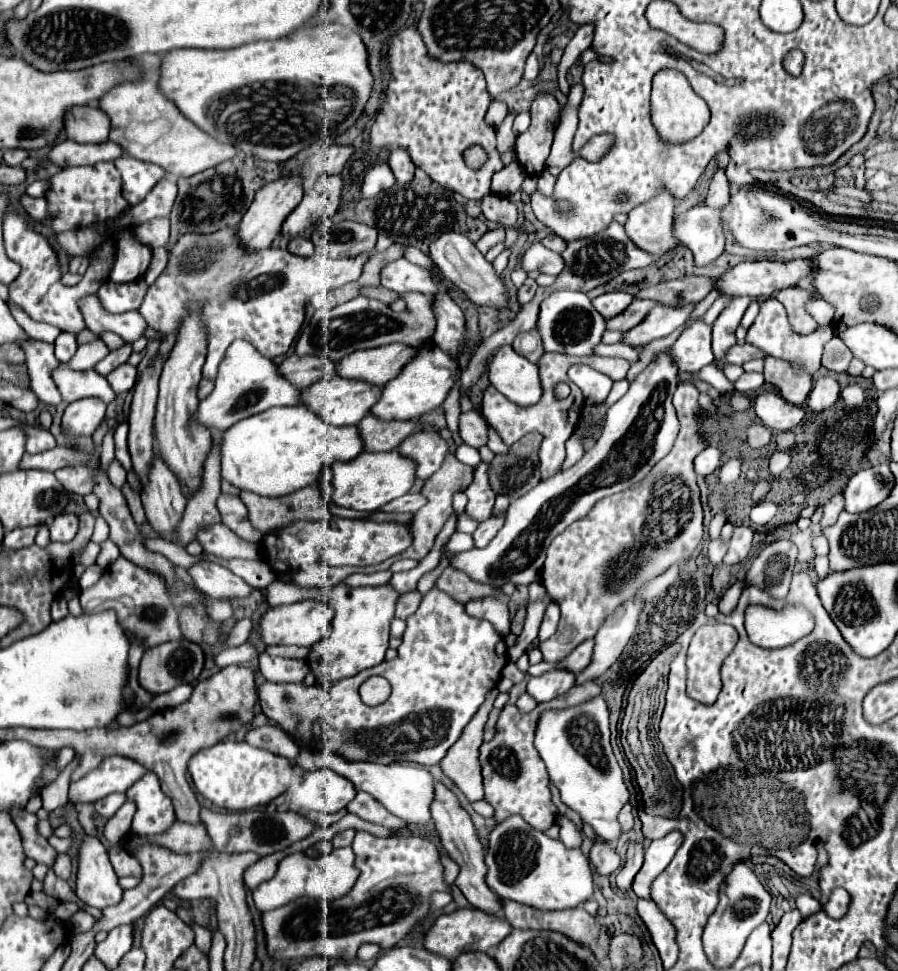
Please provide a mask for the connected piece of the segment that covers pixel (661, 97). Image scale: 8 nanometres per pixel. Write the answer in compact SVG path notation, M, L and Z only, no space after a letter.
M664 69L664 71L658 71L652 81L650 117L656 127L658 137L662 137L662 141L666 145L678 145L678 143L686 143L692 137L696 137L698 133L702 133L702 129L710 121L710 109L708 109L706 101L696 91L692 91L688 79L680 71Z

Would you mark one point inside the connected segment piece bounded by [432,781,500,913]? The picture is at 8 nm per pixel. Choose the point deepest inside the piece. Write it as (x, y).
(457, 834)

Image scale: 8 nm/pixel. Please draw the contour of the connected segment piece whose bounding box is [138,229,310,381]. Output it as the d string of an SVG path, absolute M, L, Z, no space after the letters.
M234 229L204 235L202 245L196 245L198 239L194 239L192 245L174 245L172 263L168 263L164 273L148 289L144 303L138 309L154 331L177 336L188 305L201 298L210 298L204 315L208 329L204 379L210 381L216 379L220 361L236 339L252 343L266 359L284 355L302 327L304 305L310 297L304 279L304 273L310 271L310 259L300 259L284 249L270 247L266 253L254 253L254 257L246 261L248 267L238 265L238 269L230 269L230 261L234 261L230 233L234 233Z

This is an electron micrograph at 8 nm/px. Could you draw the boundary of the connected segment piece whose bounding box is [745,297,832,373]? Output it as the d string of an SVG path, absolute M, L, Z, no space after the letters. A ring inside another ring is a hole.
M770 297L760 303L760 313L758 313L756 321L752 323L752 327L748 329L745 341L754 347L760 347L762 351L766 351L768 355L772 355L776 359L786 359L793 365L797 373L816 373L820 369L820 359L822 359L826 341L830 341L830 339L832 339L832 327L818 327L812 335L794 333L788 325L784 305L776 297Z

